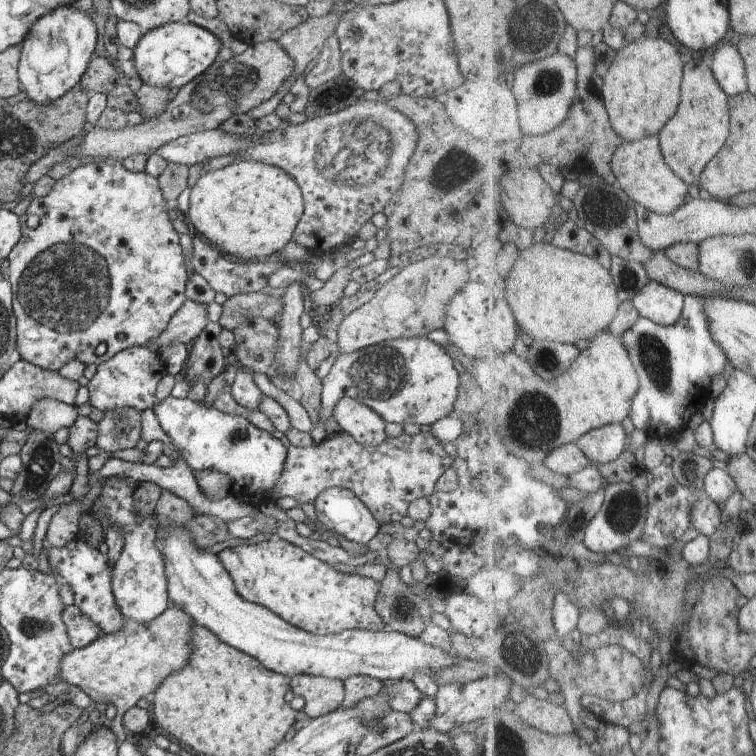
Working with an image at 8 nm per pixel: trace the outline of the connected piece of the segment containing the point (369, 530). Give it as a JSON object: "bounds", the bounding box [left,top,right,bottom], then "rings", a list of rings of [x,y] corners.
{"bounds":[316,487,380,545],"rings":[[[344,487],[322,492],[316,501],[318,521],[326,531],[366,545],[379,531],[380,524],[368,508]]]}

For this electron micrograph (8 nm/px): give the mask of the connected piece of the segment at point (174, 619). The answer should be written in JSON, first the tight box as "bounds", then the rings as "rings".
{"bounds":[58,607,195,746],"rings":[[[177,607],[168,608],[147,624],[137,624],[125,618],[125,626],[117,634],[100,636],[89,646],[67,653],[59,663],[58,682],[70,683],[73,690],[84,691],[100,708],[110,704],[116,707],[115,718],[107,723],[120,746],[129,737],[122,725],[124,714],[140,698],[154,693],[164,678],[188,663],[193,650],[191,633],[195,626],[195,621]]]}

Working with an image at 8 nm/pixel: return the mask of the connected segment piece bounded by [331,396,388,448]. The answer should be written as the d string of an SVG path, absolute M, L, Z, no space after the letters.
M342 397L331 416L342 431L350 434L360 445L376 448L388 439L385 434L386 422L354 397Z

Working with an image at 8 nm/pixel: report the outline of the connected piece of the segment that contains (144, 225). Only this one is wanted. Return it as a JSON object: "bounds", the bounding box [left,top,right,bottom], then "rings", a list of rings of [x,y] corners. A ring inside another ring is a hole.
{"bounds":[7,159,189,371],"rings":[[[113,159],[92,160],[82,163],[74,171],[56,180],[52,190],[41,198],[34,198],[24,214],[19,216],[21,238],[16,247],[7,257],[10,269],[9,282],[11,283],[13,312],[17,321],[17,352],[22,359],[39,368],[48,371],[59,371],[73,359],[80,360],[87,365],[100,365],[112,356],[119,354],[129,347],[144,347],[154,341],[166,328],[172,316],[184,305],[187,300],[185,286],[189,275],[185,267],[185,260],[180,246],[180,235],[176,232],[173,222],[168,216],[169,206],[172,204],[164,199],[156,177],[147,174],[129,172],[120,161]],[[28,216],[38,216],[38,228],[30,229],[26,225]],[[105,342],[108,351],[103,356],[96,356],[96,347]]]}

